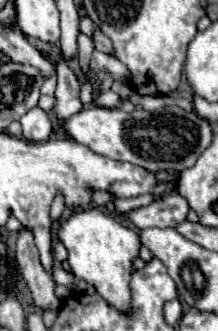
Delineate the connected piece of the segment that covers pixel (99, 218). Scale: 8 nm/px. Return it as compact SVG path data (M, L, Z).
M86 208L80 212L72 212L58 226L58 240L68 250L70 270L76 278L92 284L102 298L106 298L112 306L126 310L130 306L130 278L132 278L132 260L138 258L140 238L138 234L116 220L116 216L104 212L102 208Z

